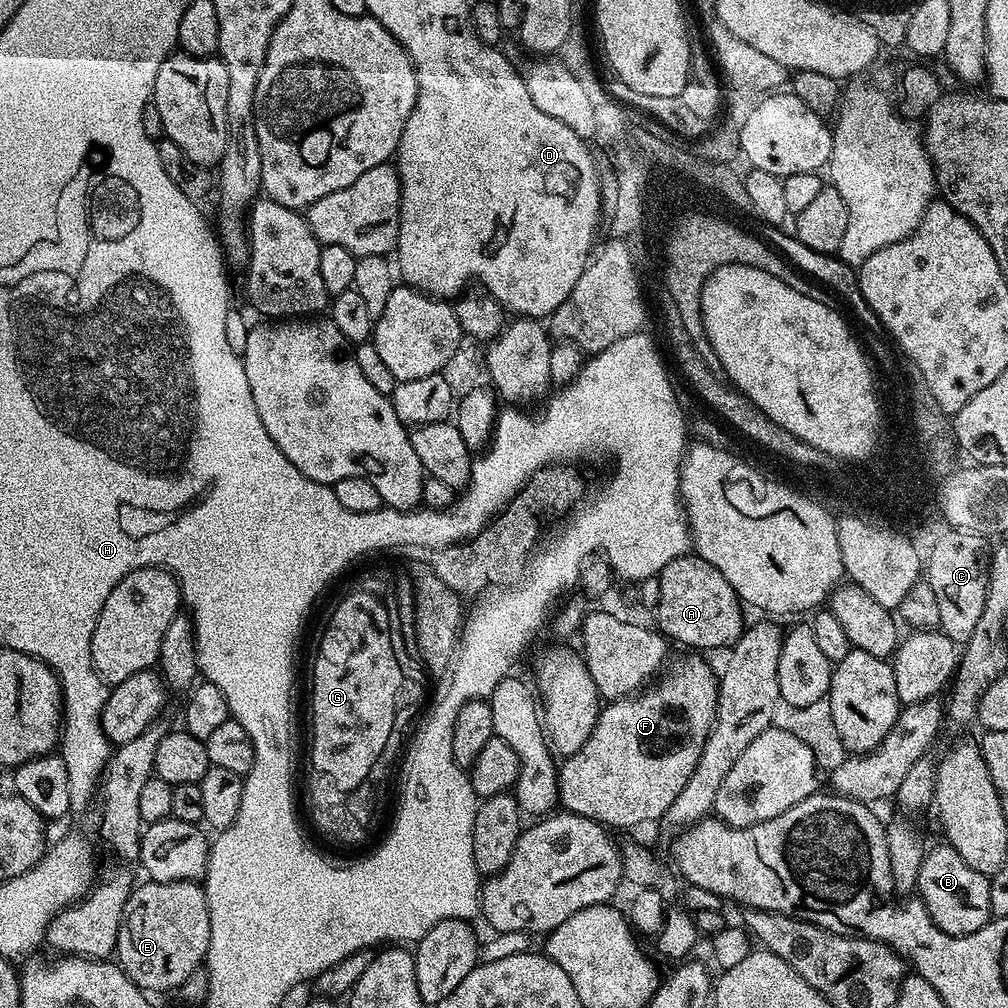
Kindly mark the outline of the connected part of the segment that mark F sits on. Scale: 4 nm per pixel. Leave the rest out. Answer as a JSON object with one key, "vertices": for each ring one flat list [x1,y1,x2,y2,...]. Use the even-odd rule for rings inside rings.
{"vertices":[[684,655,688,656,681,660,673,659,667,665,666,671,659,677,660,684,653,683,639,694,623,696,621,700,605,703,601,707,600,717,596,719,594,730,590,738,586,738,582,750,563,757,556,773,556,795,563,811,585,816,609,829,617,830,636,828,651,820,659,821,666,810,670,810,670,802,682,794,686,778,690,778,690,774,694,774,694,766,698,766,702,746,716,720,720,689,717,673,712,673,711,666,700,657,703,655]]}

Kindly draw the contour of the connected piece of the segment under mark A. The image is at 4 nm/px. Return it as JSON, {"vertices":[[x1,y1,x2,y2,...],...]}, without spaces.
{"vertices":[[695,554,679,556,674,558,674,562,666,562,666,566,662,566,654,611,655,627,669,641,677,640,678,643,685,644,688,647,685,649,688,650,727,649,736,643,746,627,745,609,734,586,730,586,730,582,726,582,726,578,722,578,722,573,714,570,710,562]]}

